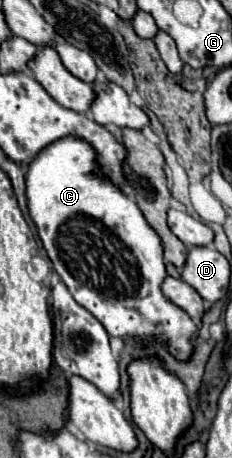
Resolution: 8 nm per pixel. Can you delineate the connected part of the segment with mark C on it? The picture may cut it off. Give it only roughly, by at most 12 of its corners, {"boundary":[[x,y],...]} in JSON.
{"boundary":[[66,136],[28,164],[40,240],[110,336],[198,328],[160,290],[162,242],[96,150]]}

